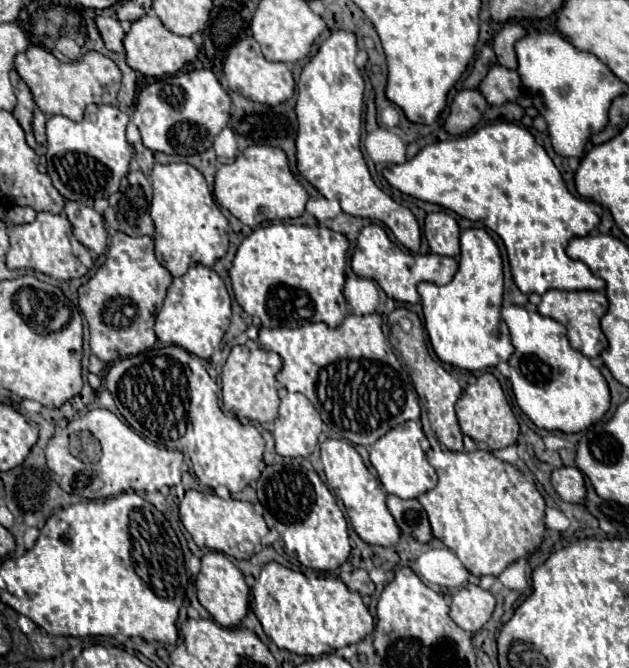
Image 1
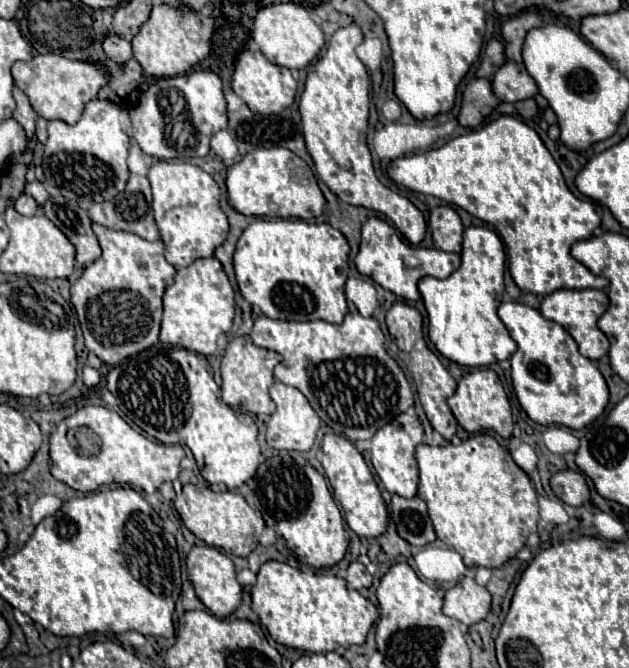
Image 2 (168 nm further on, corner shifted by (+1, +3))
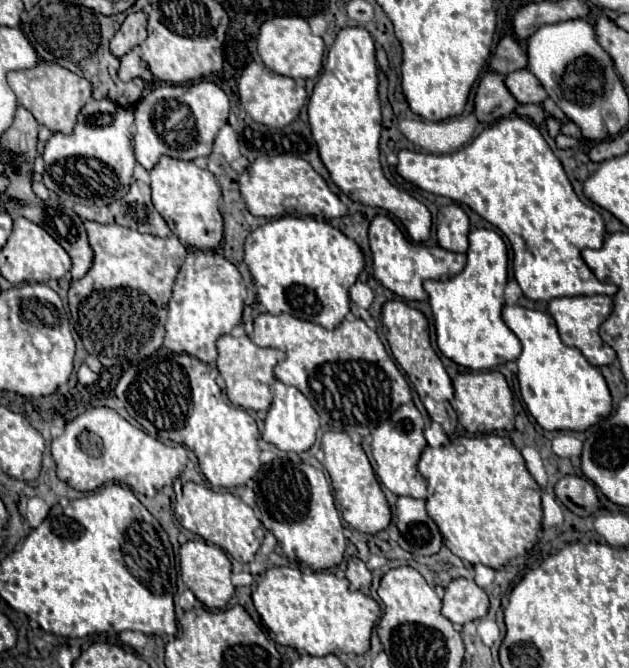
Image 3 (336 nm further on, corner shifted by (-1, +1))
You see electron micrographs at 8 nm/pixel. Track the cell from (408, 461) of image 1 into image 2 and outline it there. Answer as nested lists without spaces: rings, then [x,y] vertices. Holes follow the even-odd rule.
[[[415,408],[411,412],[411,432],[401,422],[391,422],[375,432],[371,438],[371,464],[383,482],[385,490],[391,494],[399,494],[403,498],[413,498],[419,486],[419,466],[415,460],[415,450],[423,442],[423,426]]]

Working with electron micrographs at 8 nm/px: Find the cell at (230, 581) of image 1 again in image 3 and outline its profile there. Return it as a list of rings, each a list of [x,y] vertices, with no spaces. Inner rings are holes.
[[[189,540],[189,542],[181,544],[179,556],[181,556],[181,562],[179,562],[181,578],[183,578],[185,586],[197,596],[197,600],[201,600],[211,610],[225,608],[227,602],[231,600],[231,596],[235,594],[235,588],[231,584],[231,562],[225,556],[225,552],[219,546],[207,544],[203,540]]]

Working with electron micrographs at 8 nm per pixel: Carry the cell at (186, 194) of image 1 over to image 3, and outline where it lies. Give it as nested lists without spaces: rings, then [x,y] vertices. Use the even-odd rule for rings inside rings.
[[[161,156],[151,170],[153,206],[165,218],[173,234],[195,250],[215,250],[223,238],[223,218],[219,212],[221,188],[209,170],[201,170],[193,162]]]

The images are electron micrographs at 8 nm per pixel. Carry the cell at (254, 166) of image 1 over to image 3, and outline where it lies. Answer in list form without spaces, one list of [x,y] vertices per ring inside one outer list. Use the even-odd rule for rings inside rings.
[[[261,156],[251,168],[247,168],[241,178],[241,196],[247,210],[253,216],[277,218],[277,216],[313,216],[317,220],[331,220],[347,214],[347,206],[339,200],[327,182],[311,168],[309,162],[295,156]]]

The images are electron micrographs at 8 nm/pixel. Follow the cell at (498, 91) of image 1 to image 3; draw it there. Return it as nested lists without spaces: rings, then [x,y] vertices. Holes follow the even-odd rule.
[[[525,68],[511,72],[505,78],[505,86],[509,88],[509,92],[519,104],[541,104],[547,98],[547,92],[541,86],[541,82]],[[537,88],[539,88],[539,96],[537,96]]]

